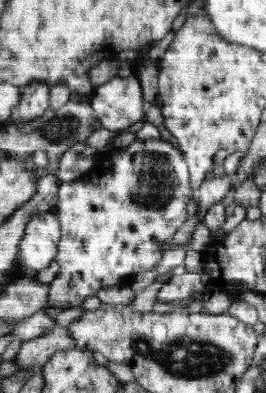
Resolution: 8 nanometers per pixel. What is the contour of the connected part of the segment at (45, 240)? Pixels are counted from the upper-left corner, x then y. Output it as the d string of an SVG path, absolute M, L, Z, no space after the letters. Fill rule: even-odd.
M55 211L34 214L26 224L18 250L18 262L29 270L47 268L58 253L61 227Z

